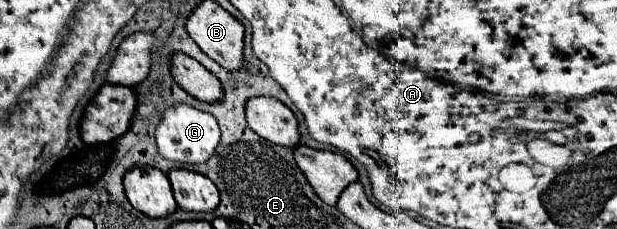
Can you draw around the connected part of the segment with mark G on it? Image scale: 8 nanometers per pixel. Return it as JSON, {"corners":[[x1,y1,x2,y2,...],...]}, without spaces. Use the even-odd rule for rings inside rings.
{"corners":[[173,103,163,111,163,117,155,131,155,139,157,139,159,153,165,159,173,159,181,163,203,163,213,155,221,139,221,133,219,133,217,119,211,113,199,111,187,103]]}

